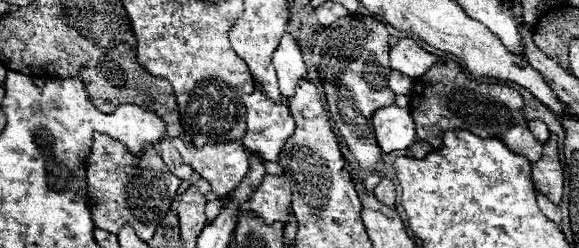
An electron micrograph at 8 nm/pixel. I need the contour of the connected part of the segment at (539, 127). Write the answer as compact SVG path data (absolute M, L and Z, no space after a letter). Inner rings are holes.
M531 120L531 122L529 122L529 130L531 130L531 134L533 134L541 144L547 142L547 138L549 138L549 130L547 130L545 122L541 122L541 120Z

